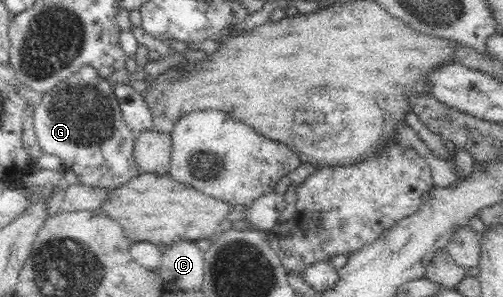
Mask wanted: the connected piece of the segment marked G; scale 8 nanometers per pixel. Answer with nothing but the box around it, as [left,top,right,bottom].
[33,67,141,190]

